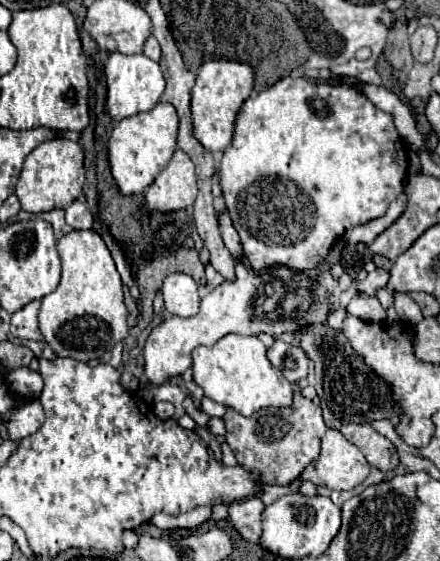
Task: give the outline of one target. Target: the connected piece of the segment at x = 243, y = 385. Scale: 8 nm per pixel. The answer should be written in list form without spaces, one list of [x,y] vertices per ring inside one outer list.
[[[229,333],[213,347],[197,347],[193,351],[193,379],[205,395],[237,413],[251,417],[263,407],[291,407],[293,383],[289,383],[277,367],[267,359],[267,347],[255,335]]]

